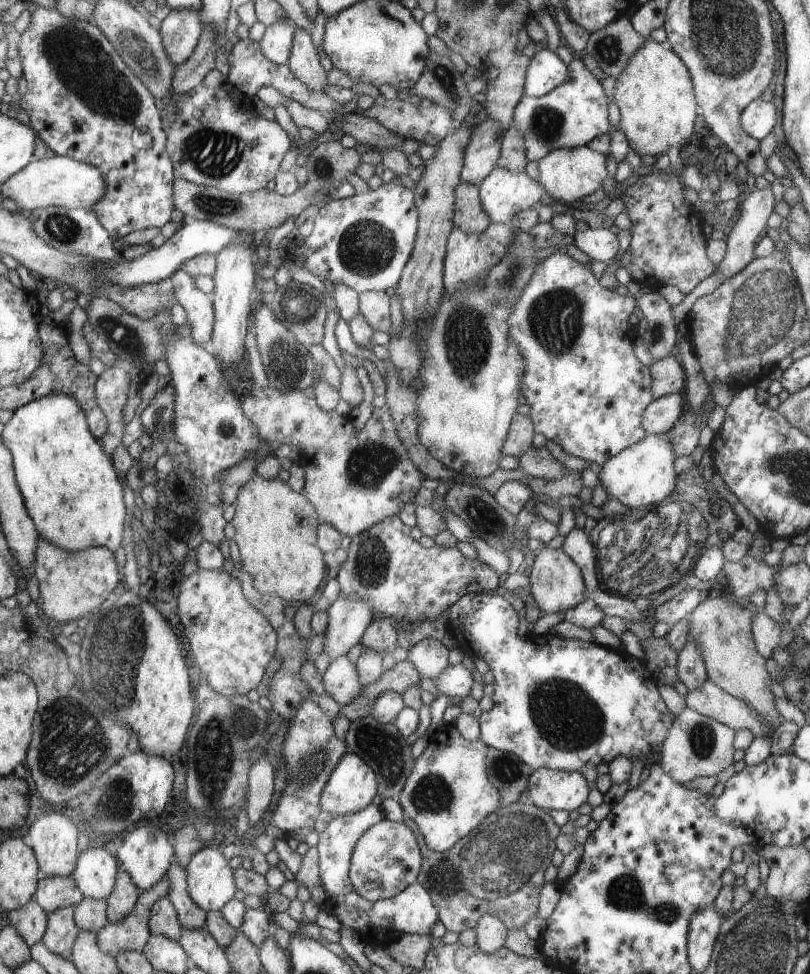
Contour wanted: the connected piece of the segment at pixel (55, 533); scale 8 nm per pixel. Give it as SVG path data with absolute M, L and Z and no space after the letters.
M67 394L40 398L15 410L5 425L3 439L14 454L20 494L39 536L70 552L80 552L90 546L118 550L122 544L122 526L126 516L122 484L116 476L112 460L104 454L100 442L90 430L81 403Z

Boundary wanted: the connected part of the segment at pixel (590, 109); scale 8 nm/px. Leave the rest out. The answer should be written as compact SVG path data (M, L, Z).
M574 56L569 64L569 81L540 97L523 95L514 108L511 124L522 134L526 148L526 162L540 162L558 148L573 149L586 146L590 140L610 136L610 155L617 161L627 160L630 150L626 135L614 128L608 120L608 98L602 88L602 80L594 78L582 64L582 58Z

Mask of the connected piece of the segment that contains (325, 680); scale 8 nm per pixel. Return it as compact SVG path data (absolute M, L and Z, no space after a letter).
M346 655L331 661L322 676L322 684L324 684L326 696L338 702L340 706L350 704L362 692L356 665L352 664Z

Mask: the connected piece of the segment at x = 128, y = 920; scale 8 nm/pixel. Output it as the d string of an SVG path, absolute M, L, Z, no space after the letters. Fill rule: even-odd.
M163 879L150 890L141 891L141 898L134 910L116 924L106 923L97 934L98 946L106 954L118 956L119 952L144 952L151 934L149 916L151 908L160 898L166 898L170 892L170 882Z

